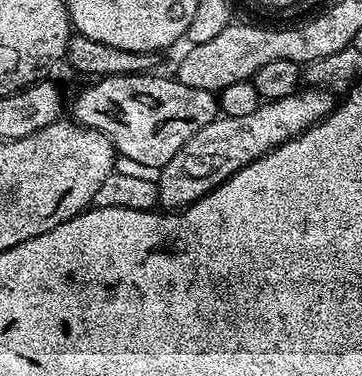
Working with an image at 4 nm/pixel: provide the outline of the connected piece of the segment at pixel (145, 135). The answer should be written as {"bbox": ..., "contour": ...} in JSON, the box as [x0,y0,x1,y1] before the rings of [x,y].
{"bbox":[73,75,221,170],"contour":[[[155,75],[105,76],[96,79],[88,83],[91,85],[76,98],[73,116],[87,128],[100,128],[113,142],[118,155],[141,162],[141,166],[146,169],[162,170],[169,158],[173,158],[173,154],[177,154],[177,150],[181,150],[185,142],[189,142],[189,138],[197,134],[197,130],[202,130],[209,126],[209,122],[218,120],[221,113],[216,93],[185,86],[178,78],[171,77],[170,80],[167,76]]]}

